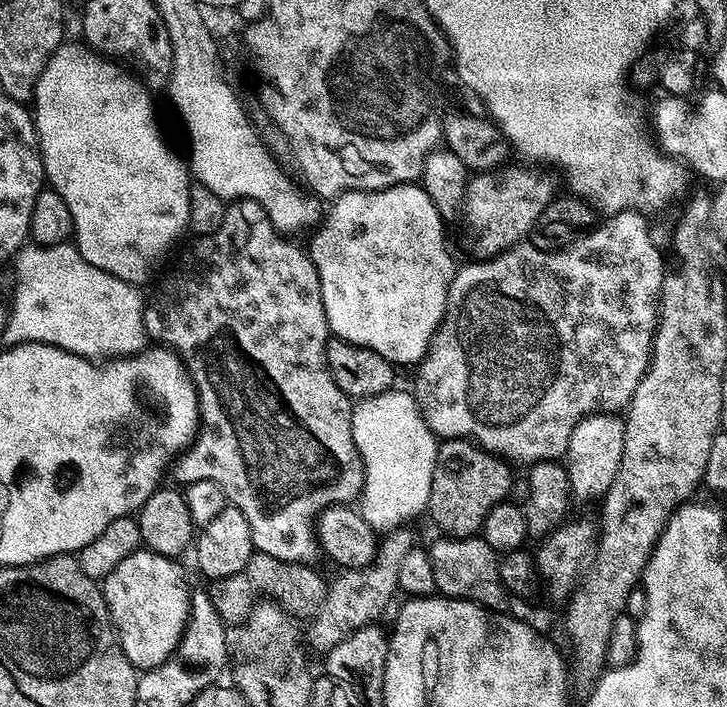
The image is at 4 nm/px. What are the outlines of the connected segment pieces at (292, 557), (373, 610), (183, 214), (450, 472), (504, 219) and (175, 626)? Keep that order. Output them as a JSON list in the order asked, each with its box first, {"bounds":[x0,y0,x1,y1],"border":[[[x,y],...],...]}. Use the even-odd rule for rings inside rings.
[{"bounds":[144,200,364,566],"border":[[[238,200],[229,203],[224,213],[224,221],[222,222],[222,226],[218,226],[218,230],[214,234],[199,237],[199,239],[195,241],[197,243],[196,249],[193,250],[192,257],[190,257],[188,260],[188,265],[186,265],[185,268],[177,274],[177,276],[170,277],[169,280],[157,290],[156,297],[154,297],[152,301],[151,299],[147,301],[144,310],[144,324],[147,335],[151,337],[153,341],[159,342],[161,345],[167,346],[175,350],[177,353],[184,354],[184,351],[186,351],[188,348],[188,344],[192,344],[192,364],[190,360],[190,375],[195,383],[196,395],[200,401],[200,427],[197,431],[195,440],[193,440],[192,443],[189,444],[179,456],[175,457],[174,463],[170,468],[170,476],[173,476],[173,478],[177,480],[175,483],[180,486],[187,486],[196,480],[213,480],[214,482],[218,482],[218,486],[222,486],[222,490],[224,491],[225,501],[227,501],[231,507],[242,510],[242,514],[246,514],[246,522],[250,522],[250,530],[252,531],[252,547],[255,549],[255,551],[270,554],[282,562],[290,562],[291,564],[306,564],[312,566],[317,563],[316,555],[319,557],[322,552],[320,542],[316,538],[316,529],[314,527],[317,516],[319,516],[322,509],[326,508],[329,504],[348,504],[349,502],[355,501],[357,497],[359,497],[364,487],[364,464],[360,460],[359,452],[356,451],[356,443],[354,442],[354,434],[352,433],[353,401],[334,382],[334,378],[328,369],[328,359],[324,353],[330,339],[330,329],[328,327],[328,319],[326,318],[326,310],[324,309],[322,294],[320,293],[320,275],[314,266],[311,255],[309,255],[305,249],[303,252],[298,245],[291,244],[291,242],[288,240],[291,239],[289,239],[287,235],[276,231],[271,219],[269,219],[269,217],[266,215],[263,207],[258,203],[257,200]],[[295,488],[312,489],[310,489],[309,492],[302,493],[301,496],[295,496],[295,494],[292,493]]]},{"bounds":[308,526,417,654],"border":[[[401,526],[393,528],[379,541],[376,556],[366,566],[349,568],[341,571],[340,577],[331,581],[328,597],[324,599],[317,615],[311,617],[308,628],[308,640],[320,651],[327,654],[338,642],[342,642],[350,633],[359,628],[369,627],[388,608],[392,595],[397,595],[398,566],[402,566],[402,558],[410,554],[410,550],[417,543],[411,527]]]},{"bounds":[34,43,192,286],"border":[[[61,43],[52,60],[44,67],[44,73],[40,81],[36,83],[36,95],[34,97],[34,119],[40,151],[44,157],[44,174],[47,183],[55,188],[62,198],[66,198],[66,206],[70,206],[70,214],[76,223],[74,229],[74,244],[80,249],[82,258],[98,270],[108,272],[112,276],[125,280],[126,283],[135,286],[143,286],[156,272],[156,267],[164,260],[164,255],[172,248],[172,243],[179,238],[188,228],[188,215],[190,214],[190,202],[192,193],[190,191],[190,168],[187,163],[180,161],[180,156],[164,141],[160,133],[160,124],[156,121],[156,112],[152,109],[152,96],[123,68],[123,63],[93,50],[91,47],[80,44]]]},{"bounds":[427,440,514,537],"border":[[[444,440],[436,450],[436,469],[432,475],[427,515],[432,515],[433,522],[444,531],[441,533],[445,537],[477,535],[483,529],[486,514],[490,514],[494,506],[505,503],[511,493],[514,479],[511,470],[509,461],[486,451],[479,444],[473,444],[470,440]]]},{"bounds":[462,166,557,259],"border":[[[530,166],[524,167],[528,168],[505,169],[500,174],[502,175],[500,178],[493,173],[479,173],[469,179],[462,212],[467,224],[479,231],[476,236],[476,248],[474,250],[477,259],[492,259],[504,251],[519,245],[523,241],[521,239],[526,235],[530,236],[535,229],[535,224],[541,216],[542,210],[546,208],[551,200],[555,199],[557,193],[555,192],[556,180],[550,173],[544,172],[548,170]]]},{"bounds":[102,550,190,670],"border":[[[141,550],[130,554],[126,562],[118,562],[114,570],[102,582],[104,601],[108,607],[108,615],[116,629],[116,639],[120,641],[120,649],[137,670],[158,668],[167,664],[173,652],[184,637],[184,629],[188,626],[188,601],[190,587],[184,572],[177,561],[170,556],[159,556],[157,552]]]}]

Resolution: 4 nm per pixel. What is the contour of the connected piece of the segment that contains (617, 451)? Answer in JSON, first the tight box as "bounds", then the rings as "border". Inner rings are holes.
{"bounds":[566,412,624,501],"border":[[[597,412],[576,423],[566,453],[568,481],[575,499],[599,501],[607,494],[622,466],[623,445],[624,420],[619,415]]]}

